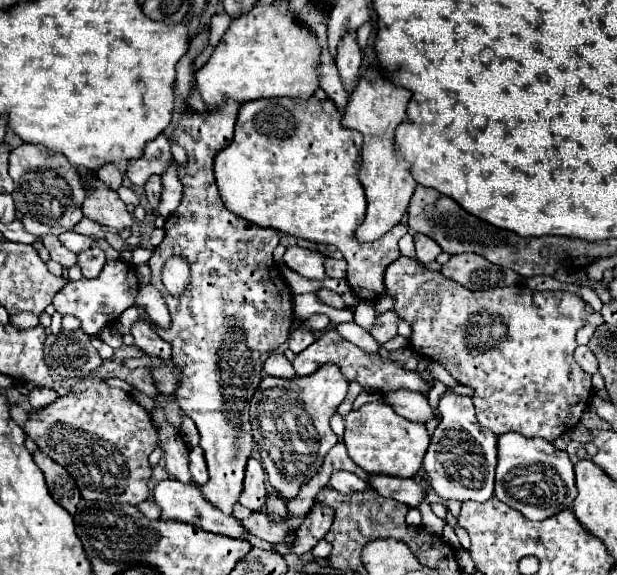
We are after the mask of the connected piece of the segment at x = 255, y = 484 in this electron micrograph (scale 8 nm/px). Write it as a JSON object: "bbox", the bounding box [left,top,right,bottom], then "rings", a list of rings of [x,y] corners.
{"bbox":[240,457,266,511],"rings":[[[254,457],[248,459],[246,477],[244,477],[244,491],[240,495],[240,503],[252,511],[260,511],[266,503],[266,475],[262,463]]]}

